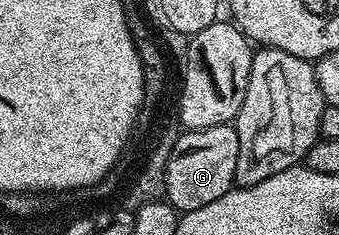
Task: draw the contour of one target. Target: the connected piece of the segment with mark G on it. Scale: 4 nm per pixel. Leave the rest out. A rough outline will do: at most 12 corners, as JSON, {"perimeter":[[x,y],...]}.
{"perimeter":[[235,125],[184,130],[164,198],[178,212],[233,189]]}

